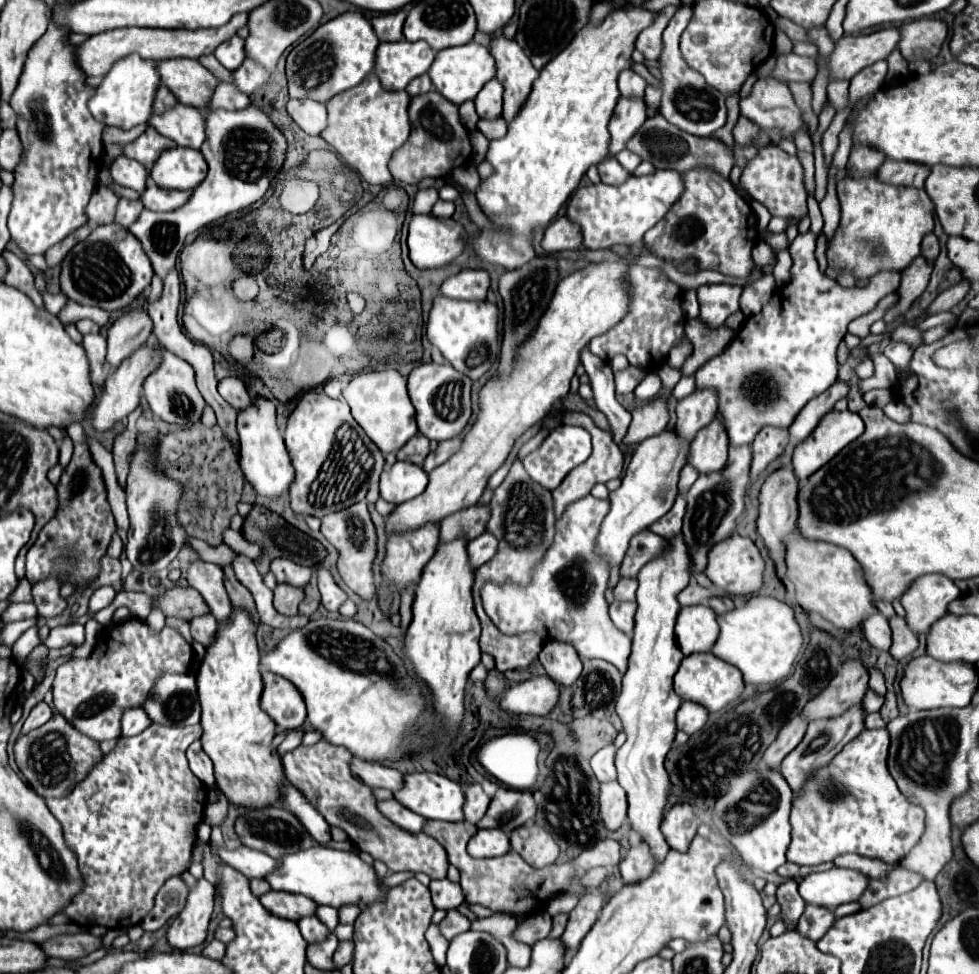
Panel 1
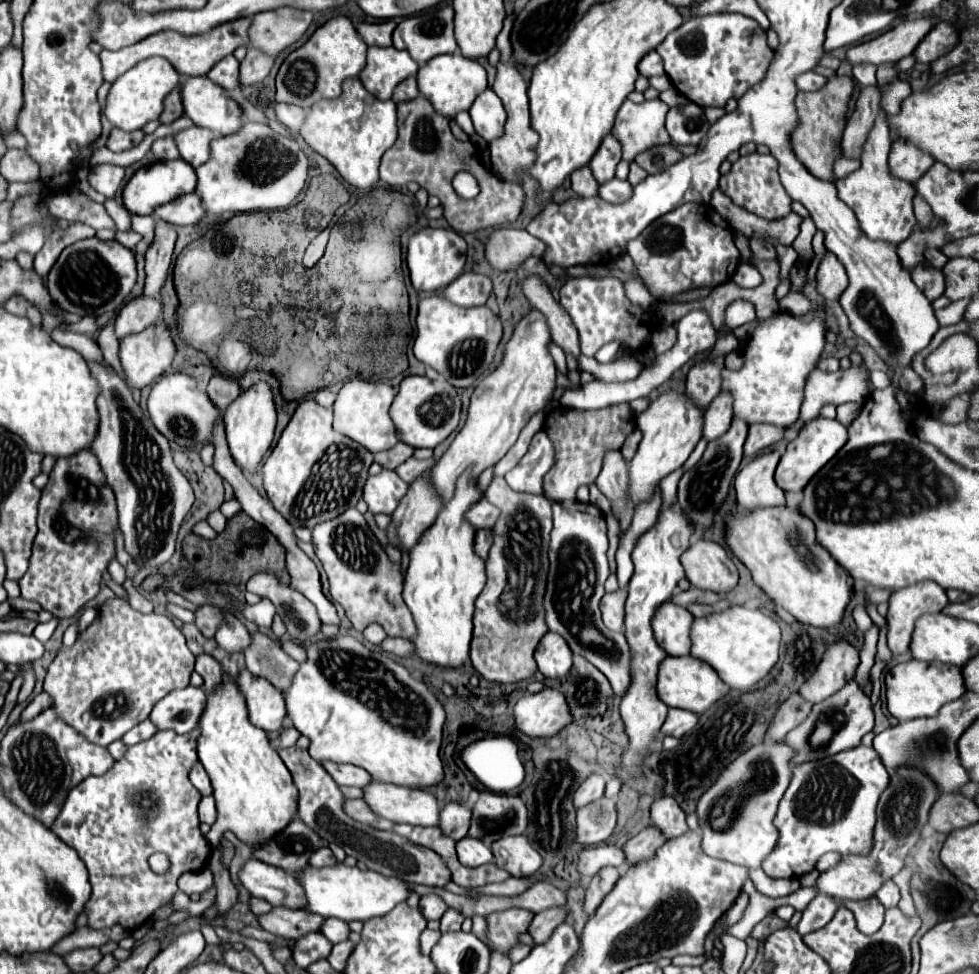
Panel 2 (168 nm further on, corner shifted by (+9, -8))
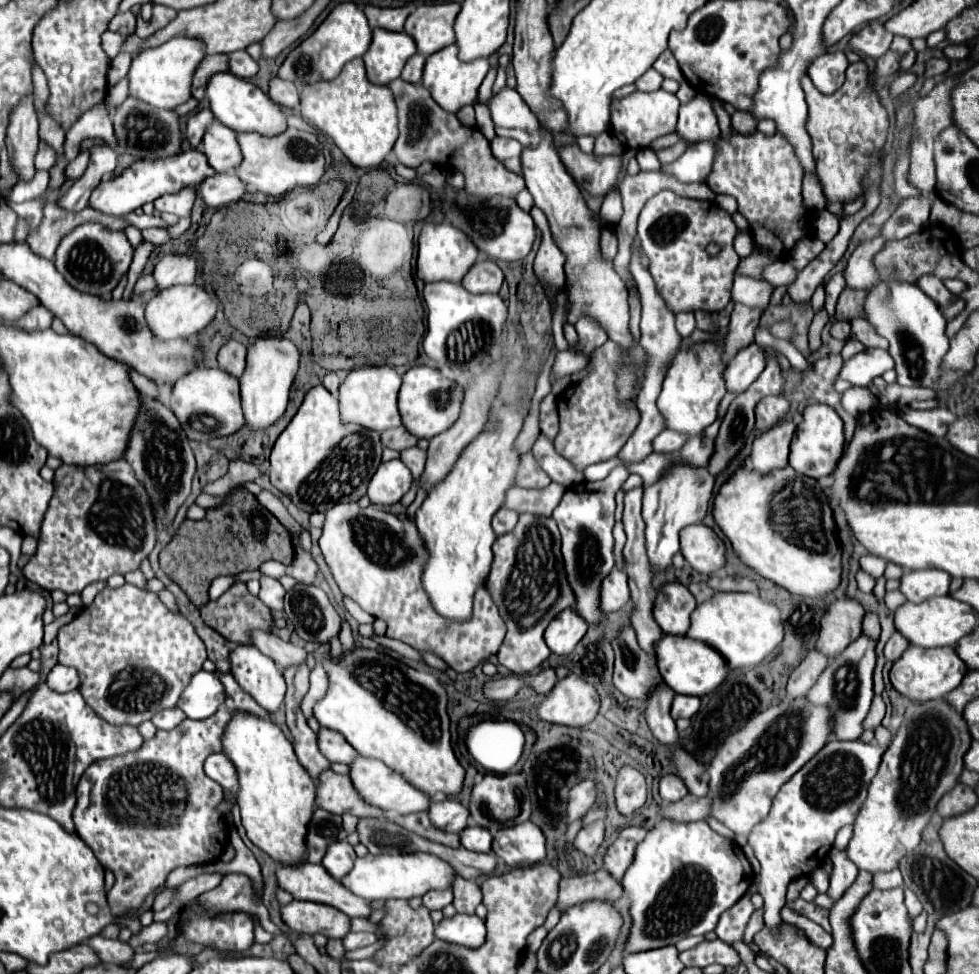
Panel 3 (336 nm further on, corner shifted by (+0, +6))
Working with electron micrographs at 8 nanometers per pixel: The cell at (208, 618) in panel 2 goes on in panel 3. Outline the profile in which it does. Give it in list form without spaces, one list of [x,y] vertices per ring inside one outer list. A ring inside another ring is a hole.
[[[234,583],[218,601],[208,601],[200,607],[206,625],[222,637],[236,643],[250,643],[250,629],[270,629],[270,609],[246,589],[244,583]]]

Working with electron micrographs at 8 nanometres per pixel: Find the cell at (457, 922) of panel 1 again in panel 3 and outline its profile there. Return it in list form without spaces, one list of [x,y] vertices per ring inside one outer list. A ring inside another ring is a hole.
[[[456,877],[452,883],[452,891],[454,891],[454,907],[458,913],[474,913],[474,909],[480,905],[482,901],[482,893],[480,887],[474,881],[466,881],[462,877]]]

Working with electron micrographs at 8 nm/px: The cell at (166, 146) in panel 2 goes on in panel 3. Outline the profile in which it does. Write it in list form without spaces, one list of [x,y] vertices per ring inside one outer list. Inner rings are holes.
[[[200,109],[196,111],[194,115],[188,117],[186,121],[186,139],[192,147],[198,147],[200,141],[202,141],[202,133],[206,131],[206,125],[210,125],[210,119],[214,119],[214,115],[208,111],[208,109]]]

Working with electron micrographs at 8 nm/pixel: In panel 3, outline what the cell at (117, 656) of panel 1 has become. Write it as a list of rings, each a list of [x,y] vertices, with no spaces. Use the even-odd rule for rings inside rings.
[[[130,583],[118,589],[102,589],[90,607],[82,607],[68,625],[60,627],[58,645],[58,663],[78,671],[84,701],[110,725],[140,725],[160,709],[174,707],[186,681],[190,681],[206,661],[204,641],[196,635],[192,623],[182,613],[170,611],[156,593],[148,593]]]

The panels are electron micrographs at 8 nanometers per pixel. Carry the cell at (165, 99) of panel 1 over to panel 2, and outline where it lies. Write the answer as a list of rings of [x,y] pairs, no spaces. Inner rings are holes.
[[[177,87],[165,99],[165,111],[161,115],[161,121],[163,123],[173,123],[175,119],[179,119],[183,115],[185,115],[185,111],[183,111],[183,103],[181,103],[181,89]]]

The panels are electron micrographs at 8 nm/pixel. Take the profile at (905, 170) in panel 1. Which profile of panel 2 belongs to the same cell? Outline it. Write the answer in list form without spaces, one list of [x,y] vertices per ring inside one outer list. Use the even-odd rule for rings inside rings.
[[[905,139],[895,141],[889,153],[889,167],[891,173],[907,183],[917,183],[917,179],[933,165],[929,153],[913,147],[913,143],[905,143]]]

